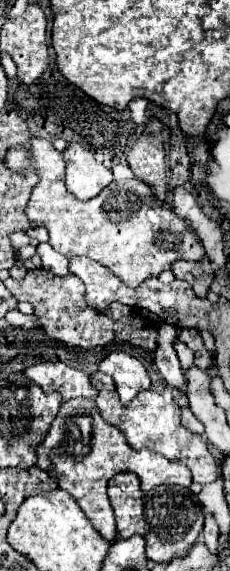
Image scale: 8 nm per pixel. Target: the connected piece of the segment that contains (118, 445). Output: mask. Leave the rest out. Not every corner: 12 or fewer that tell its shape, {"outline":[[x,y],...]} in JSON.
{"outline":[[95,400],[61,404],[37,466],[105,540],[117,528],[107,482],[145,492],[191,484],[189,468],[133,450]]}

